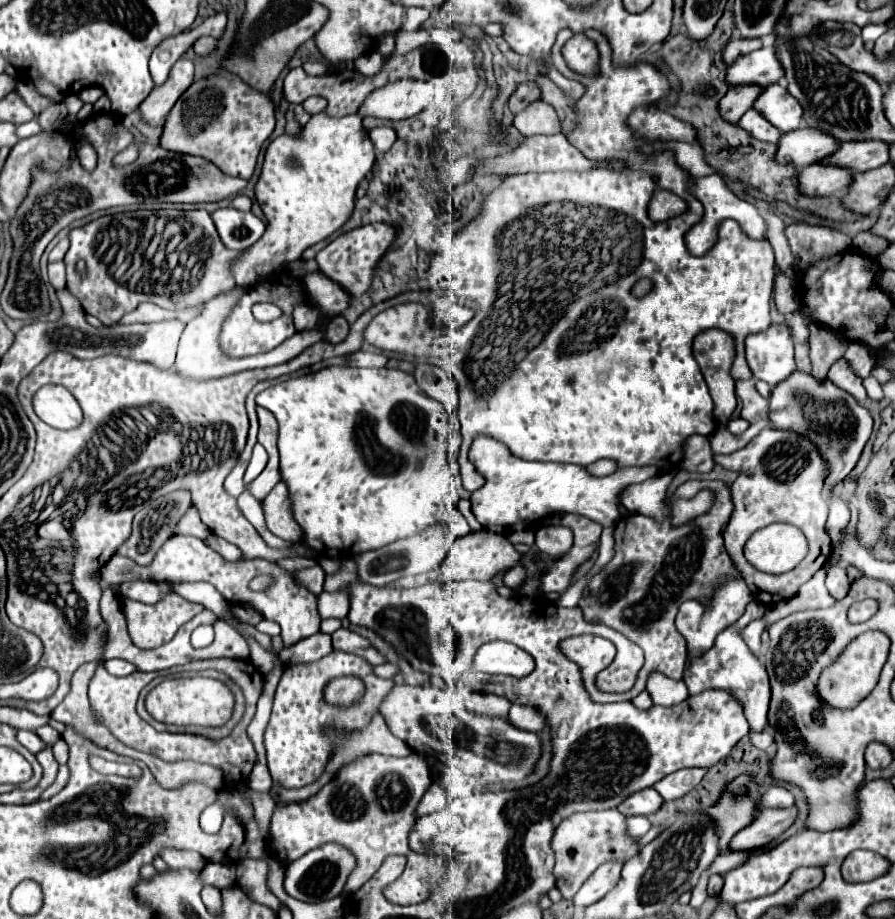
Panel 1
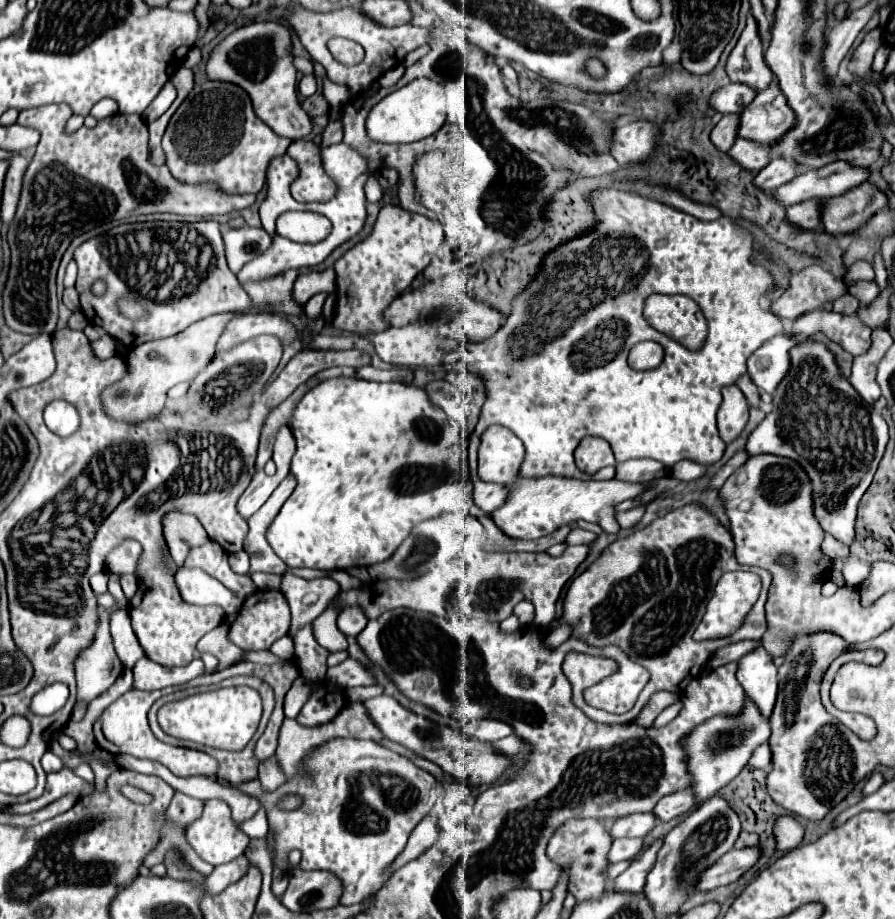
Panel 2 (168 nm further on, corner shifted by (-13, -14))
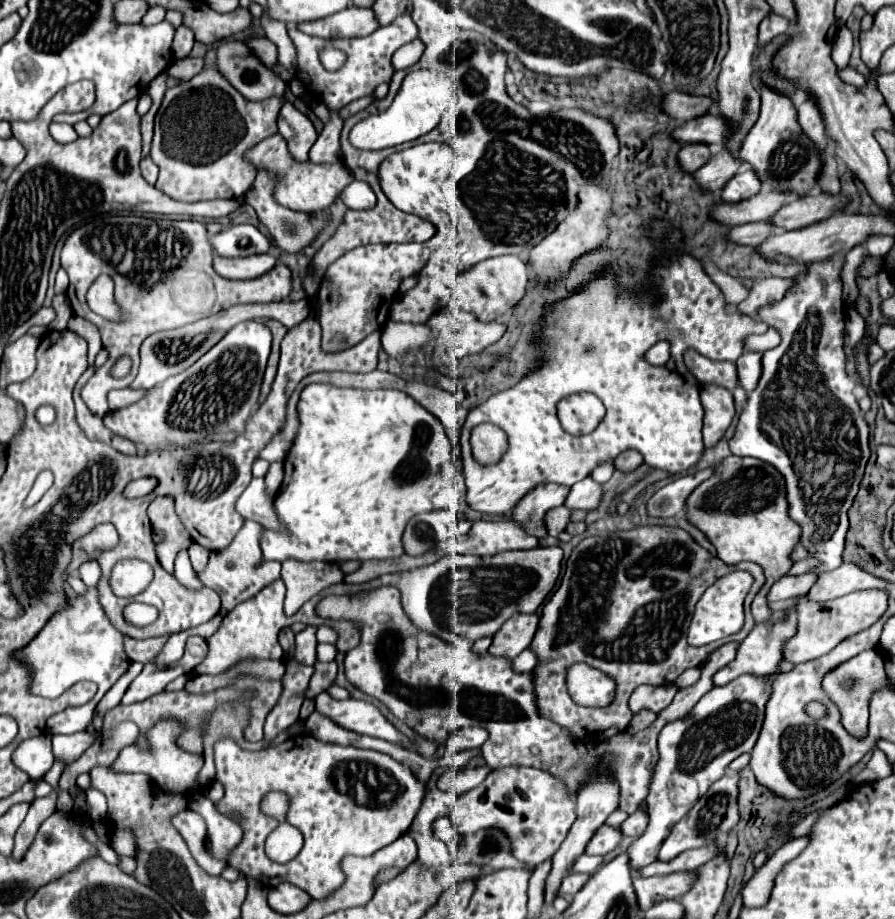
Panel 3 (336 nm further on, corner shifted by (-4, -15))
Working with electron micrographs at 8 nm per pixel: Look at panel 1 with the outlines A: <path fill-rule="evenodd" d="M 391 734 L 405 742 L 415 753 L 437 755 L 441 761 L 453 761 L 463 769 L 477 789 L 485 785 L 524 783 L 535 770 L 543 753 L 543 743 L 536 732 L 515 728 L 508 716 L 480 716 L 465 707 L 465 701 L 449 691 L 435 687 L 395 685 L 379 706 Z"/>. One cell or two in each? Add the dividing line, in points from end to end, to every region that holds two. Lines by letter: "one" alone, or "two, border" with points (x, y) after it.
A: one

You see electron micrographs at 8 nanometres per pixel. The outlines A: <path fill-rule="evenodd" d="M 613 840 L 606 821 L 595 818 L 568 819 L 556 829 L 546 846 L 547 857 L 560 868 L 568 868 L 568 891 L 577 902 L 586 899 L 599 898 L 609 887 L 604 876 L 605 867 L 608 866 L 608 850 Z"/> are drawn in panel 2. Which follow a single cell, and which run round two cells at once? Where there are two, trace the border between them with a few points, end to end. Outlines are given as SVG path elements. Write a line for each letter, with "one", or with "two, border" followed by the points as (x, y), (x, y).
A: one

